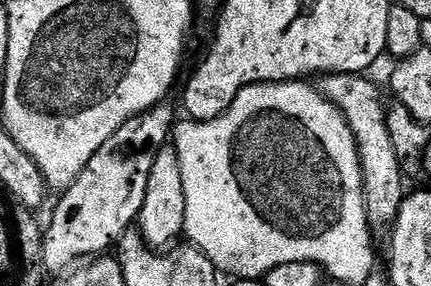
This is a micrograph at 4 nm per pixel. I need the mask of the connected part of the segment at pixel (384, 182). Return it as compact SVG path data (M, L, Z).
M342 70L326 75L319 84L320 91L326 99L332 101L348 122L353 137L356 138L357 152L360 154L363 175L363 191L367 220L372 233L388 233L395 223L407 190L403 188L400 161L394 143L391 142L390 130L387 126L387 103L383 100L380 88L369 78L355 74L353 70Z

